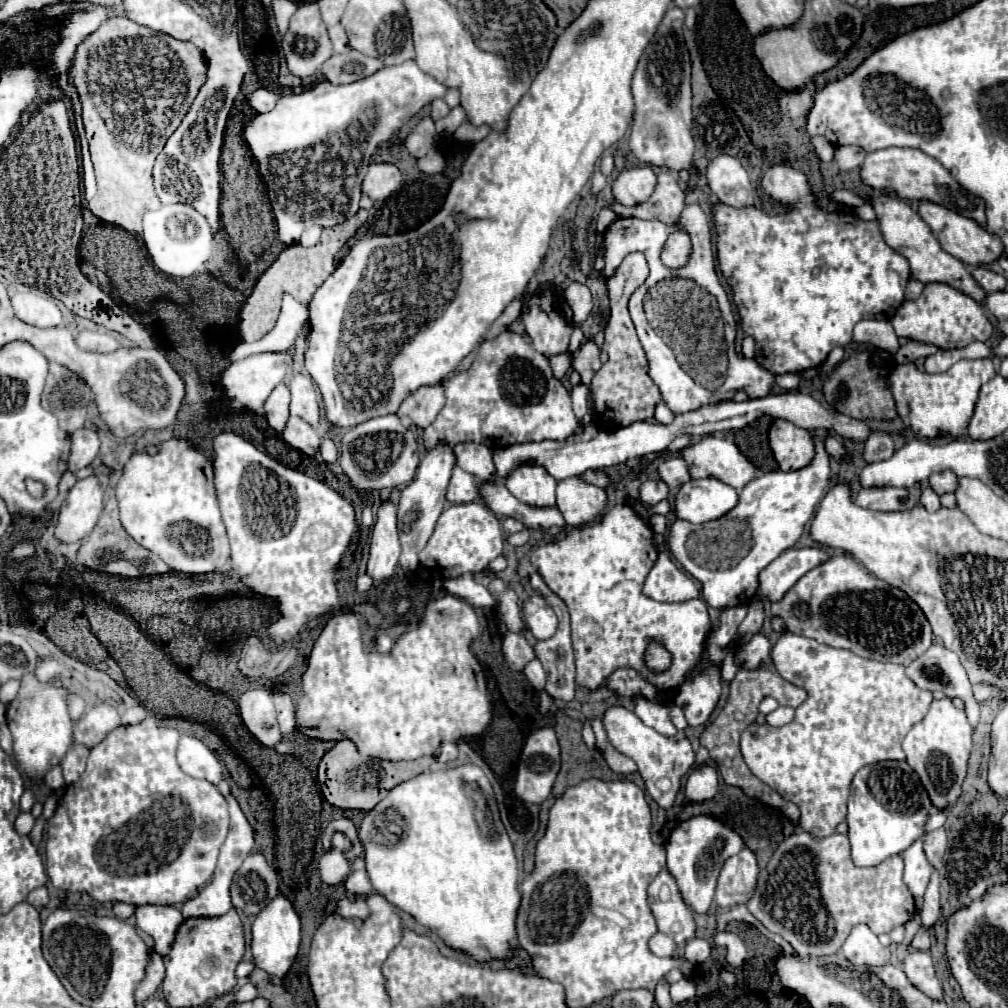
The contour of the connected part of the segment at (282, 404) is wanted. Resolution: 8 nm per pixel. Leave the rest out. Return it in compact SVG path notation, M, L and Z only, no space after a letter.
M280 384L274 388L274 392L268 396L268 400L264 404L266 420L278 434L282 432L282 428L286 426L286 420L290 416L288 406L290 406L290 390L284 384Z

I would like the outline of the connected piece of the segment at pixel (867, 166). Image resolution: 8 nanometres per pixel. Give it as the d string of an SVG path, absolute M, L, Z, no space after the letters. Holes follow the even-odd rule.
M882 148L878 152L866 154L862 166L860 166L860 178L866 186L874 190L886 190L886 192L896 192L902 200L930 200L934 204L946 206L962 216L968 216L976 220L980 226L986 224L986 214L984 214L984 202L970 194L968 190L960 188L960 184L950 176L950 172L924 154L922 150L914 148ZM962 194L962 202L960 202Z

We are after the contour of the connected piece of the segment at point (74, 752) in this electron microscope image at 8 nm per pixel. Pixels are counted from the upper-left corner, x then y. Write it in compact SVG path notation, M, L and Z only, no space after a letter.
M72 746L68 750L68 754L62 760L62 772L64 772L66 784L74 784L80 778L80 774L84 772L84 766L86 766L88 752L90 752L90 748L86 748L86 746Z

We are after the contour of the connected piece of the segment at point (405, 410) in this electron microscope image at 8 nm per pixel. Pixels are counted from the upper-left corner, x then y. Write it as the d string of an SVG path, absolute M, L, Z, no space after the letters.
M440 384L436 386L424 386L412 392L398 410L398 416L408 416L418 428L426 428L434 422L438 412L442 410L446 398L444 398L444 388Z

